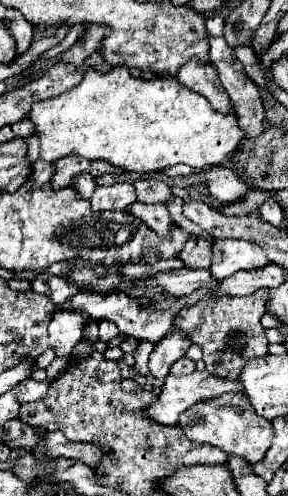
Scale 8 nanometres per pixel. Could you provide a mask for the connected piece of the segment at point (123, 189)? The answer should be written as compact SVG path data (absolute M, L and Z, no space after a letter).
M116 183L110 187L96 187L92 195L94 211L124 211L128 205L136 203L136 191L130 183Z

